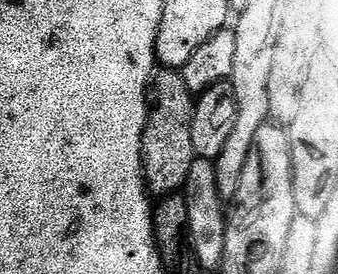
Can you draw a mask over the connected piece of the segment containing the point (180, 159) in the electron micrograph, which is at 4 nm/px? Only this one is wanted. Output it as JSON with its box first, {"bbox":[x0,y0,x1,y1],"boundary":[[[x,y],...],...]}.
{"bbox":[143,67,197,198],"boundary":[[[160,67],[152,75],[147,125],[143,131],[143,183],[152,197],[162,198],[178,193],[185,178],[189,178],[189,166],[193,166],[197,158],[191,133],[195,101],[189,86],[185,86],[182,71]]]}

